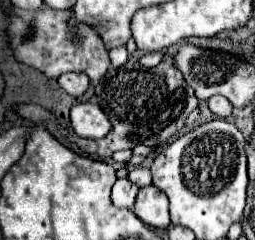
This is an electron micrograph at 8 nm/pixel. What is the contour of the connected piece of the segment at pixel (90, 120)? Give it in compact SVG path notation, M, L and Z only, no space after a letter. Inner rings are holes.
M92 102L76 104L70 110L72 118L72 130L80 138L104 138L110 132L110 122L102 108Z

